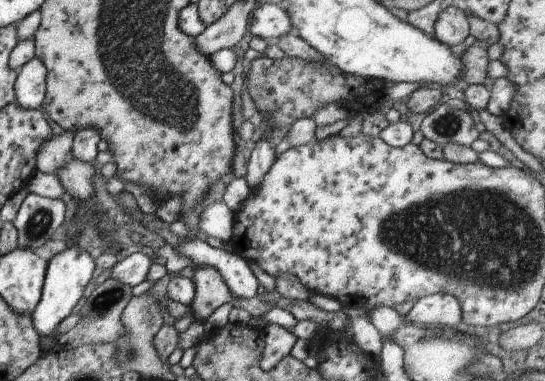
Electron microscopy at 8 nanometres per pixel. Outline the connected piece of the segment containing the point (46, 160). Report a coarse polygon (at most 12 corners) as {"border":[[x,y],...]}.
{"border":[[64,131],[38,148],[36,169],[56,174],[75,132]]}

